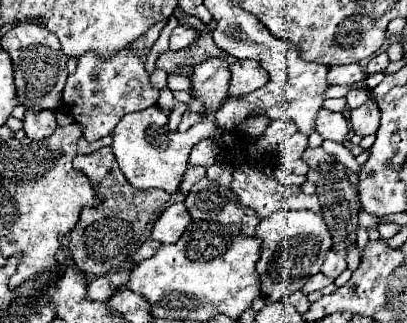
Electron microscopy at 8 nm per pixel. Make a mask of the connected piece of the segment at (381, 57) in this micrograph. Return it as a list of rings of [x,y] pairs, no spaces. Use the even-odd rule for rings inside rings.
[[[378,54],[378,56],[374,56],[374,58],[370,58],[370,60],[368,60],[368,64],[366,64],[366,72],[368,72],[368,74],[382,72],[388,64],[390,64],[388,54]]]

